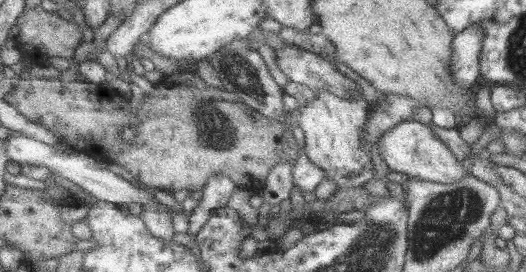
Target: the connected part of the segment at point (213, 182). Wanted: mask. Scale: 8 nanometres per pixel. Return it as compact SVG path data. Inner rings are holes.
M214 175L208 181L208 185L203 190L203 195L199 200L198 206L194 208L193 215L189 218L191 224L187 233L193 238L191 241L191 249L193 251L197 252L194 246L196 235L210 221L214 212L220 208L227 208L230 198L232 198L232 195L237 191L238 187L234 183L234 180L226 175Z

